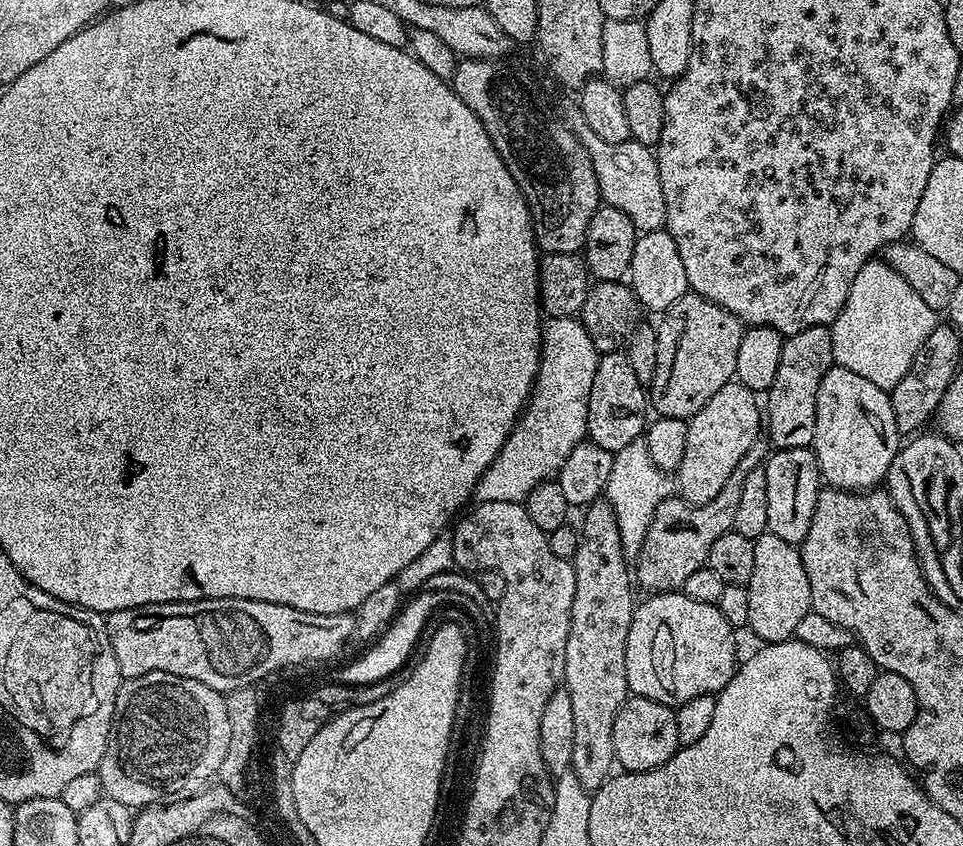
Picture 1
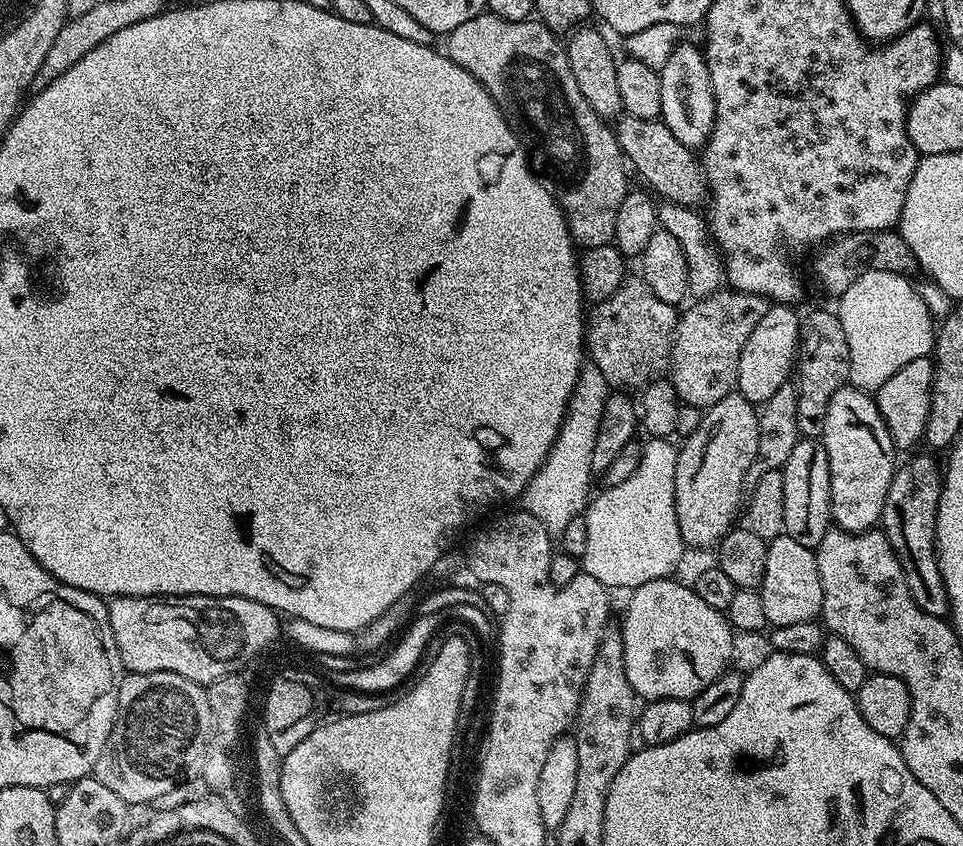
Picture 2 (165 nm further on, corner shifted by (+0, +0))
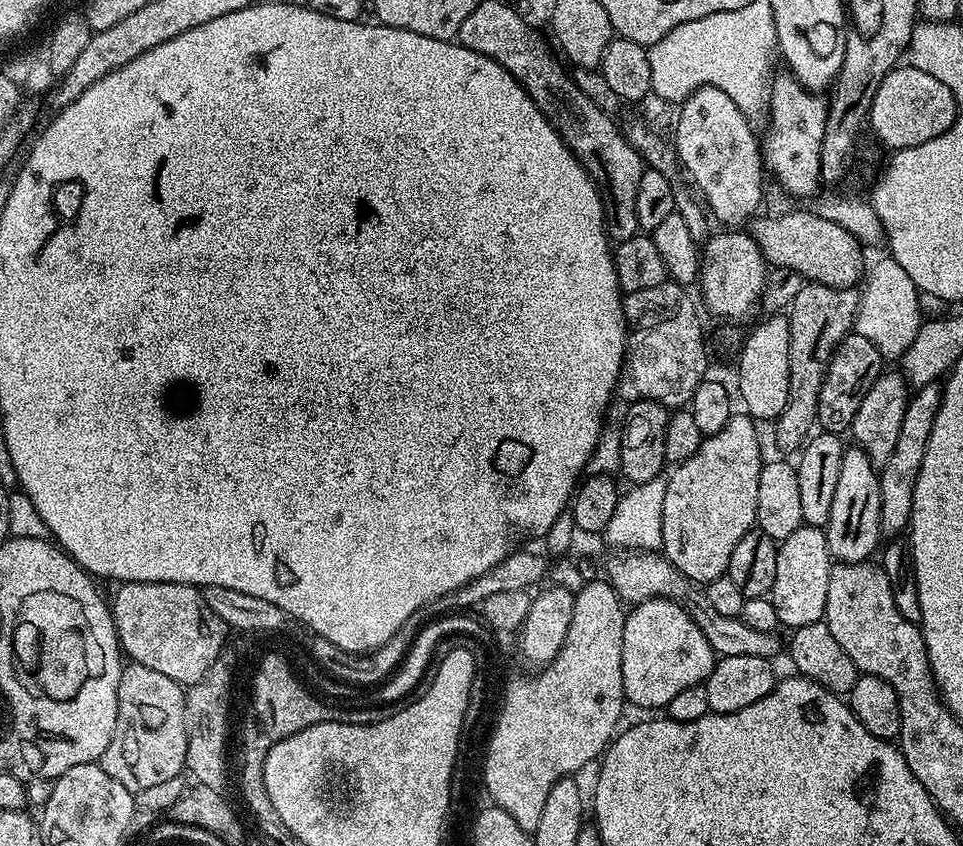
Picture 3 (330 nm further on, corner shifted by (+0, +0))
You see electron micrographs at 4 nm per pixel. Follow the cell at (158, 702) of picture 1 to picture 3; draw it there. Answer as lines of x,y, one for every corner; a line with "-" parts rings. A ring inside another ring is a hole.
125,663
120,669
118,682
118,718
114,726
114,734
110,738
110,746
100,756
101,768
110,774
122,786
129,788
133,794
141,788
155,786
160,782
170,781
181,775
186,768
186,750
188,749
188,722
184,715
185,689
174,678
166,678
166,674
158,674
158,670
150,670
150,666

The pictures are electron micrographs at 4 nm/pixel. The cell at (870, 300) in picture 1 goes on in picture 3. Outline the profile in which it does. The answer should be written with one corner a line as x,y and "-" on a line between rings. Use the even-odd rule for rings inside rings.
885,256
867,269
863,286
854,330
873,342
885,359
903,357
924,321
919,289
891,256

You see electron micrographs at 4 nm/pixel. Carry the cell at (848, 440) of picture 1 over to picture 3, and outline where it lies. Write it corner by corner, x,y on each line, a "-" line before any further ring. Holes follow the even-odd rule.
845,447
826,531
832,559
842,564
863,564
876,547
876,551
881,547
880,473
877,465
870,462
870,458
861,448

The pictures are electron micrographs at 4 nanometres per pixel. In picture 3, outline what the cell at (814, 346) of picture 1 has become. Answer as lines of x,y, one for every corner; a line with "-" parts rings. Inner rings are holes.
855,330
842,338
842,342
832,354
832,361
822,382
822,390
818,394
818,410
816,411
816,424
823,431
844,434
851,429
854,414
858,414
858,406
862,406
862,398
870,386
885,371
886,359
883,354
862,334

